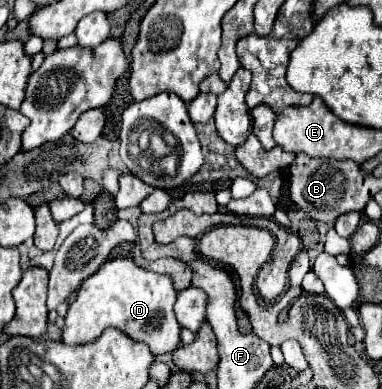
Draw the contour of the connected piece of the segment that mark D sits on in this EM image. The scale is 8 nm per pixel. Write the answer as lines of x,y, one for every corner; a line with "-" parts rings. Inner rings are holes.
132,258
108,260
94,276
82,282
76,298
70,302
60,342
70,346
90,344
96,342
100,334
112,326
128,332
130,338
144,342
154,356
172,352
180,346
180,326
172,312
174,300
176,292
168,276
142,270

